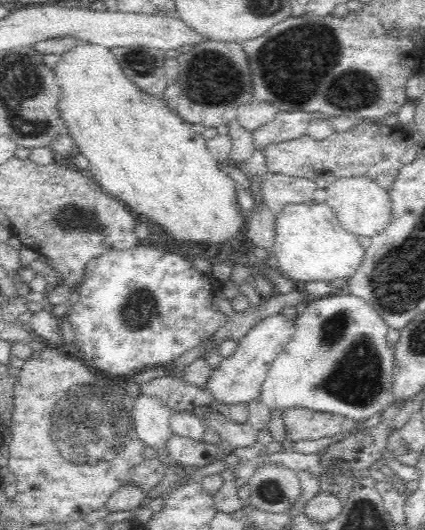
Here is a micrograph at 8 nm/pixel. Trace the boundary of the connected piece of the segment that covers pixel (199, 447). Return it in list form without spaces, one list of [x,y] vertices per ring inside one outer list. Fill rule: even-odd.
[[[172,435],[168,441],[168,452],[170,457],[174,457],[183,465],[203,467],[217,460],[217,442],[195,441]]]

